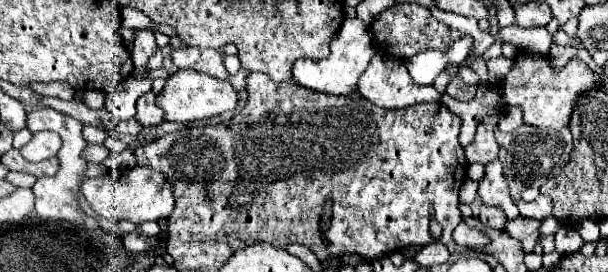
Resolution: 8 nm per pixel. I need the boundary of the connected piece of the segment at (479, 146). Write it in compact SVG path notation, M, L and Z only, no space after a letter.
M487 115L479 121L475 139L471 141L471 145L465 147L465 157L469 165L471 163L491 163L493 159L497 159L499 147L493 137L495 127L497 127L497 115Z

